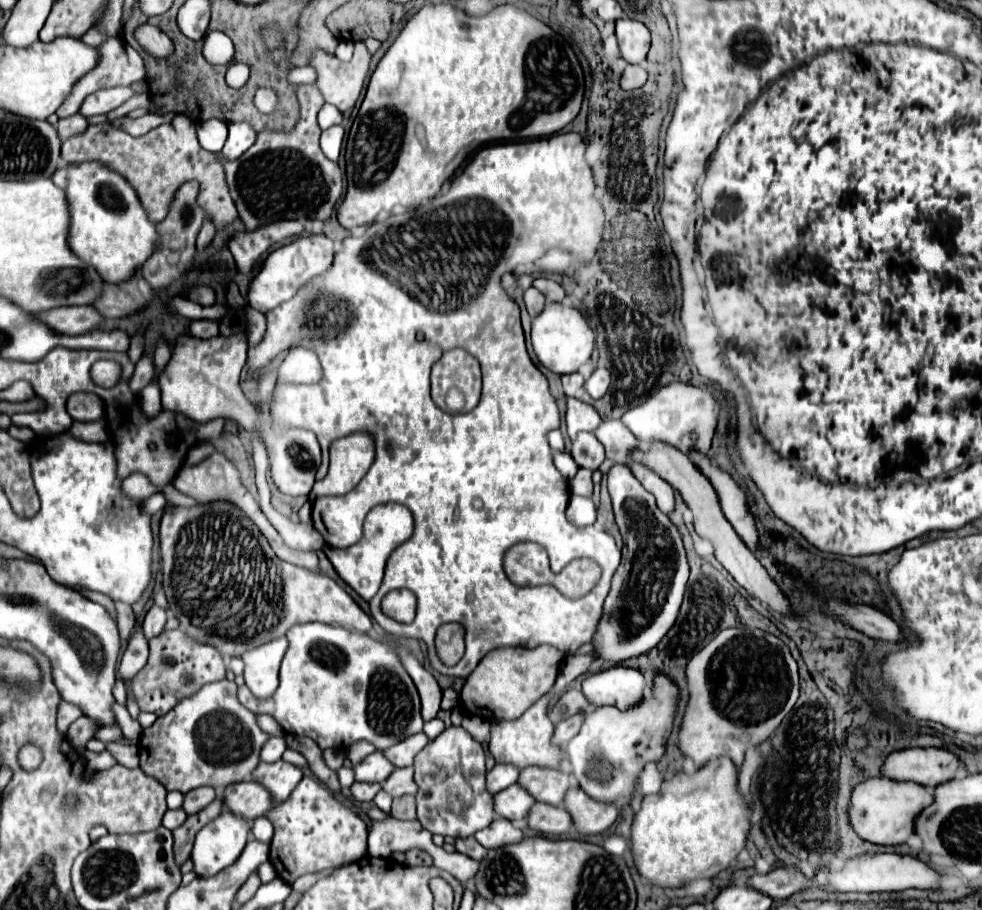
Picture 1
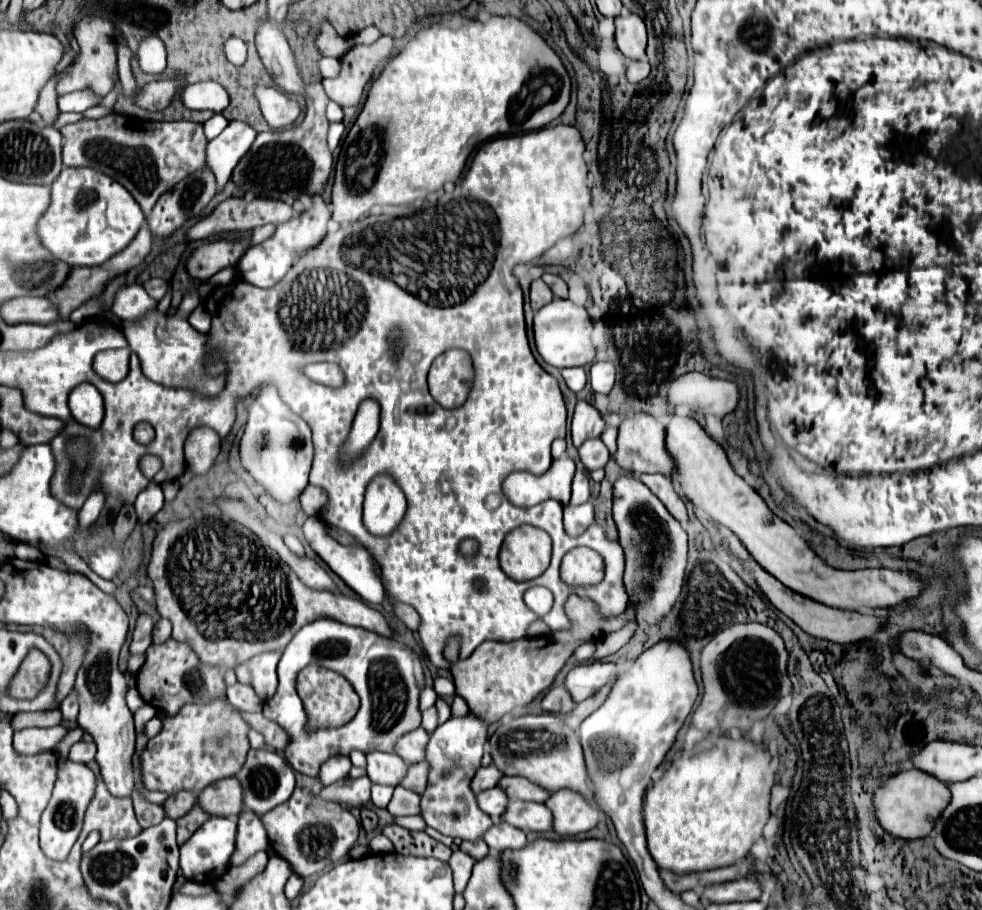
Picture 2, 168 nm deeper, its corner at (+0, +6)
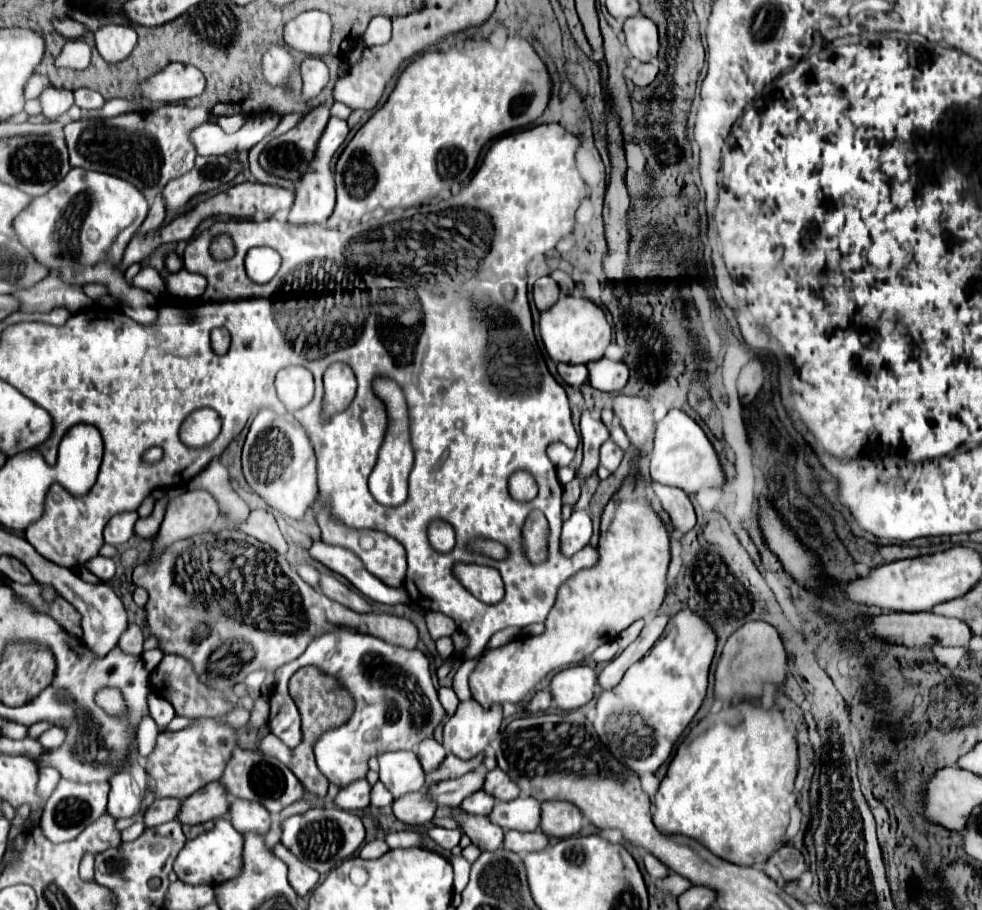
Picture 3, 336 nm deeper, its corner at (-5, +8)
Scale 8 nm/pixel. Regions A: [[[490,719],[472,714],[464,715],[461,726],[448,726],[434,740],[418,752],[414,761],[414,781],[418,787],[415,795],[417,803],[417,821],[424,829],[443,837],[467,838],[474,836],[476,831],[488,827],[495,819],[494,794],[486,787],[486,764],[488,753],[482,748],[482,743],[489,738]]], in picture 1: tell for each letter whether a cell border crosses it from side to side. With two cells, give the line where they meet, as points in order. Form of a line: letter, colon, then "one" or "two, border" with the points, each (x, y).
A: two, border (460, 726), (471, 735), (481, 744)

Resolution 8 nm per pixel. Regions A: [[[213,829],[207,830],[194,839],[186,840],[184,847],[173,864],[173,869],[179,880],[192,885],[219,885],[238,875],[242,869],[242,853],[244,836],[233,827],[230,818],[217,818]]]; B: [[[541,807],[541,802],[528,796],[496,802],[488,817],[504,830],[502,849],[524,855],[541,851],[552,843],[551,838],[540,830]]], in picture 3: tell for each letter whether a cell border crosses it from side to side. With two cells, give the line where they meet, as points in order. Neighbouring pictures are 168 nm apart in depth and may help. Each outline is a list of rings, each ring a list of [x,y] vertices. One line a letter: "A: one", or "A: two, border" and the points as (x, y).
A: one
B: two, border (504, 830), (522, 830), (539, 830)

